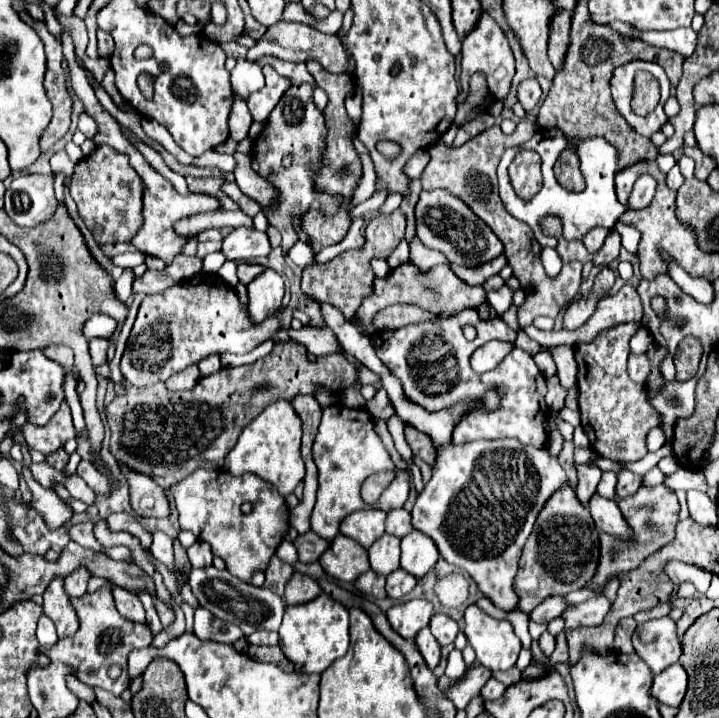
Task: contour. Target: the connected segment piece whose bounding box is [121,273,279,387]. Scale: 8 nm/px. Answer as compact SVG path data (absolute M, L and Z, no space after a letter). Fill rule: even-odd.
M199 273L159 295L147 295L139 307L135 325L121 359L121 373L137 387L167 381L173 373L199 363L211 353L249 353L265 339L275 339L279 319L267 317L261 325L251 325L237 291L219 275Z

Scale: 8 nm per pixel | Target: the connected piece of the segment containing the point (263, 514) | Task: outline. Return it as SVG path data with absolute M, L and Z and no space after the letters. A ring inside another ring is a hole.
M197 469L187 479L169 487L171 505L179 513L179 525L191 531L199 541L211 545L213 555L219 555L227 563L227 571L235 577L249 581L253 571L267 567L275 549L289 531L289 509L277 487L269 485L257 475L235 477L223 469ZM251 503L251 513L241 513L241 505Z

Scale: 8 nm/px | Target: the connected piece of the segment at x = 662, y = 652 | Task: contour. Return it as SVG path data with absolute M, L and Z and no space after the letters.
M651 619L637 625L633 635L635 653L649 665L653 675L661 673L681 657L681 641L673 619Z

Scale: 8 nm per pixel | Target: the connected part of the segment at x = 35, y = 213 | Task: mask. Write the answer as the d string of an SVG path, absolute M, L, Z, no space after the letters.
M21 175L5 191L5 213L19 227L35 227L47 221L57 209L53 177Z

